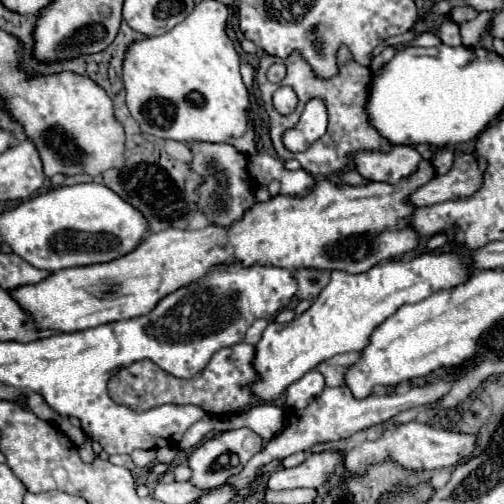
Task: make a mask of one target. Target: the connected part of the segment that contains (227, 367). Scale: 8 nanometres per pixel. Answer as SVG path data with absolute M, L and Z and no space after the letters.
M239 342L229 348L221 348L219 352L213 354L209 364L193 378L177 378L157 368L149 360L135 362L111 376L109 396L115 404L125 406L133 412L147 412L163 404L175 404L175 406L193 404L205 410L209 416L229 418L233 414L239 414L255 398L255 394L251 392L251 386L255 380L259 380L259 374L253 368L253 358L255 358L255 346L245 342Z

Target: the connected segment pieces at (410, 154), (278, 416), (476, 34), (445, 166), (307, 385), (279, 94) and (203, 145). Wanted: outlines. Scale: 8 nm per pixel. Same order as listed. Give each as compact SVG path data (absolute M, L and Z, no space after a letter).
M393 146L391 152L357 152L357 172L373 182L401 182L411 178L421 162L421 154L411 146Z
M257 404L251 410L235 416L237 426L247 426L257 432L265 442L275 438L285 426L285 412L275 404Z
M481 12L475 20L463 22L461 24L461 38L463 38L463 46L475 46L479 44L479 38L483 32L487 32L487 28L491 28L489 20L493 18L493 12Z
M448 147L433 148L433 166L437 175L446 174L454 161L453 151Z
M311 370L311 372L307 372L305 376L301 376L301 380L293 382L293 384L287 388L285 406L287 406L287 408L293 408L293 410L303 410L303 408L307 408L313 400L317 400L317 396L321 396L323 388L325 388L323 376L321 376L317 370Z
M281 86L275 94L273 94L273 106L279 114L291 114L297 108L297 94L293 88L289 86Z
M189 142L189 150L193 154L189 168L201 174L203 178L201 186L197 188L199 194L197 210L207 216L209 224L229 228L231 224L241 220L245 212L251 210L253 204L257 204L255 184L247 174L247 156L231 144L213 144L213 142Z

